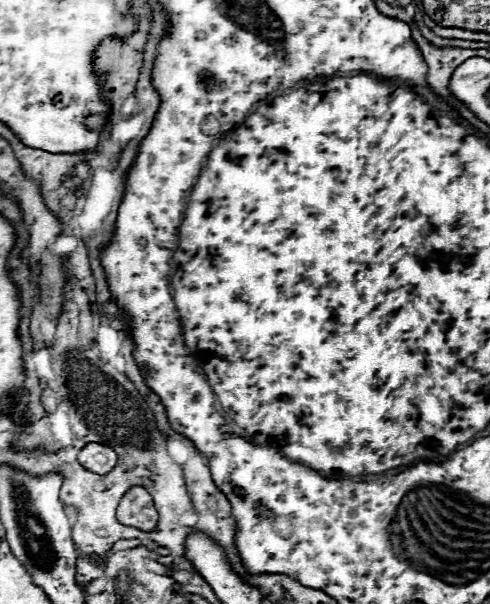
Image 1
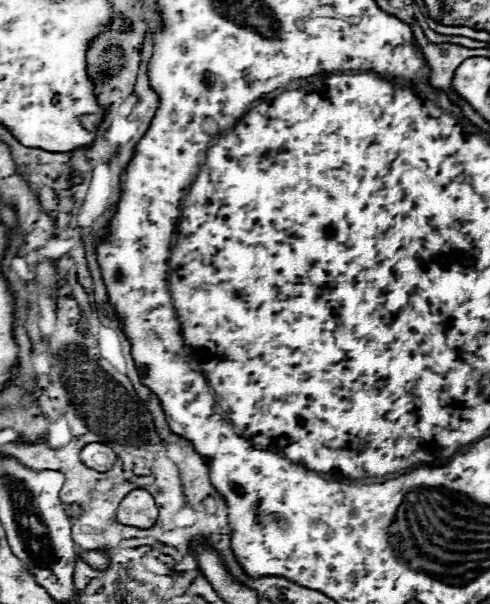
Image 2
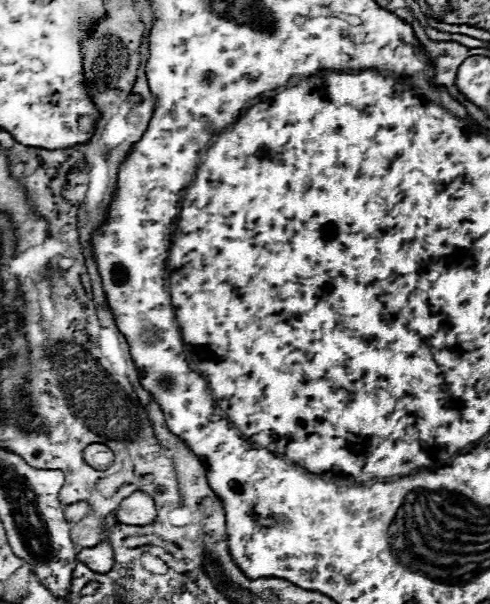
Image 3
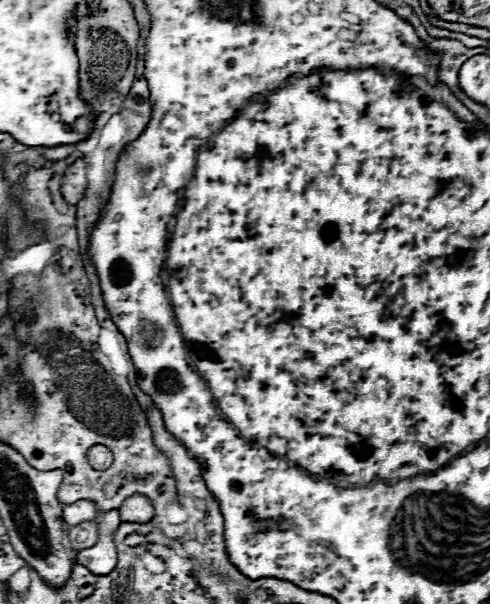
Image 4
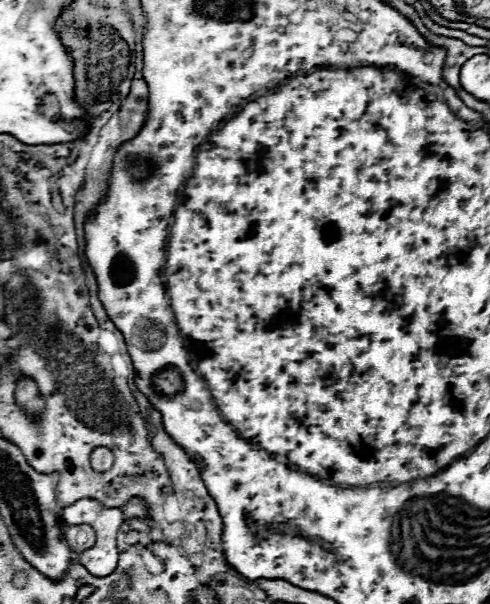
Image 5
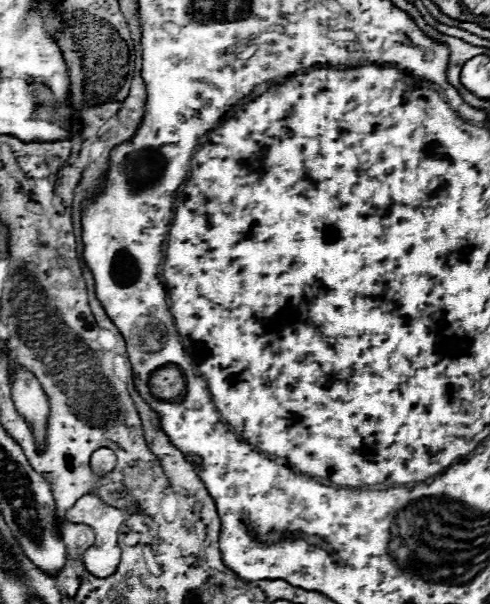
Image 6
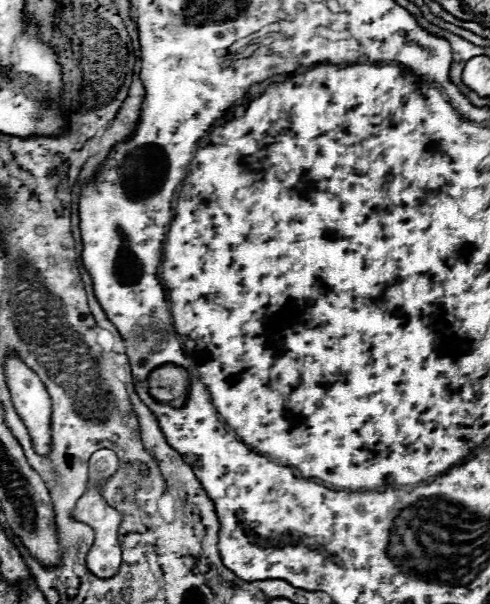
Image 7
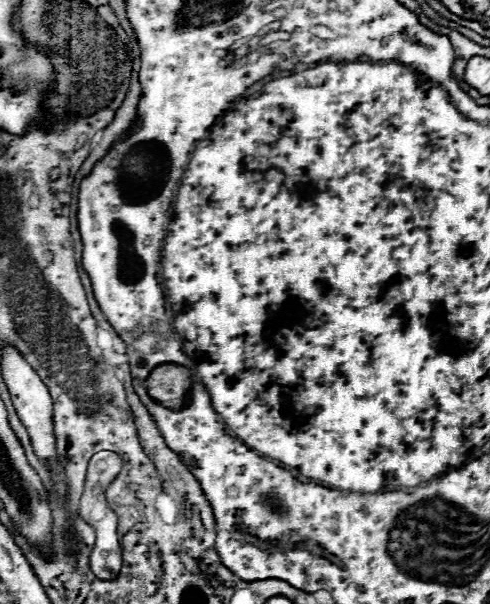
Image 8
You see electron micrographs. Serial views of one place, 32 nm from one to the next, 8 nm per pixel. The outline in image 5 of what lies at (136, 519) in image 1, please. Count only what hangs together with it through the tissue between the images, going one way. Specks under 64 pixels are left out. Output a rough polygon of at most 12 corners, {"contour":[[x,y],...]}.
{"contour":[[138,500],[122,508],[126,518],[148,516],[148,510]]}

